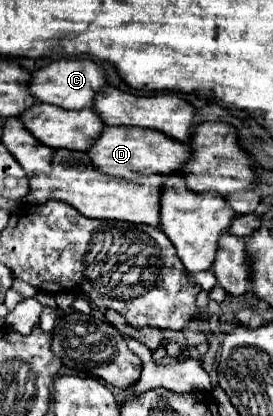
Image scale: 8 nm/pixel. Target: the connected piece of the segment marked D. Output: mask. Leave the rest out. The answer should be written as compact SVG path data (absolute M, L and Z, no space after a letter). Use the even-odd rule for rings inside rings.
M106 126L100 139L88 151L92 163L108 175L130 177L130 175L172 175L188 163L188 143L172 141L160 131L148 131L134 126Z

